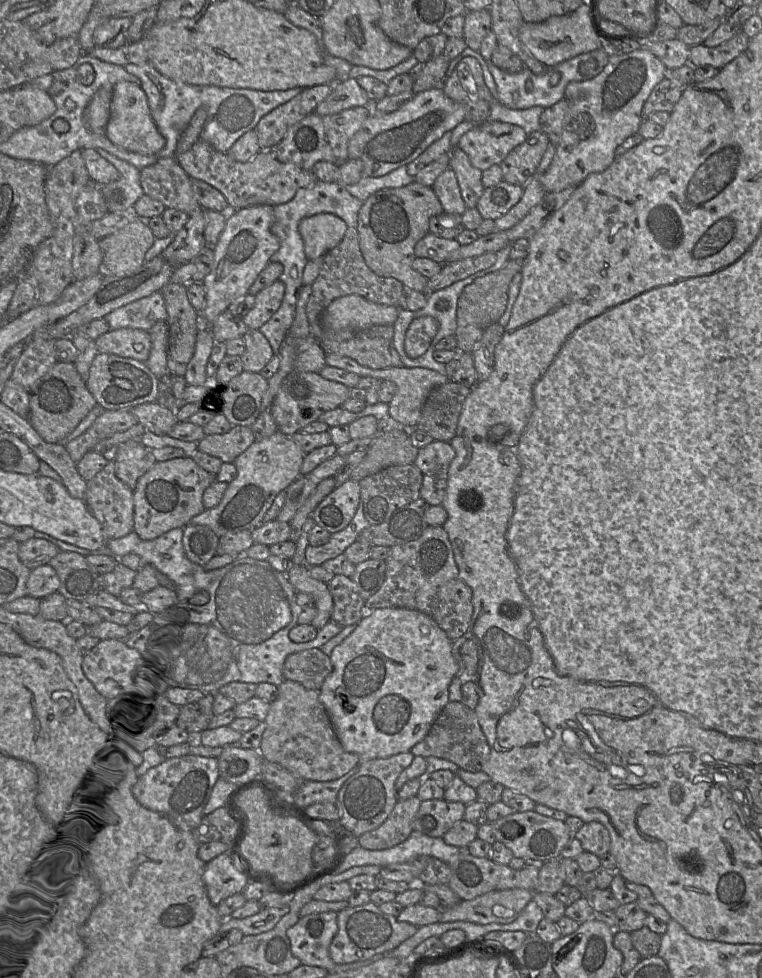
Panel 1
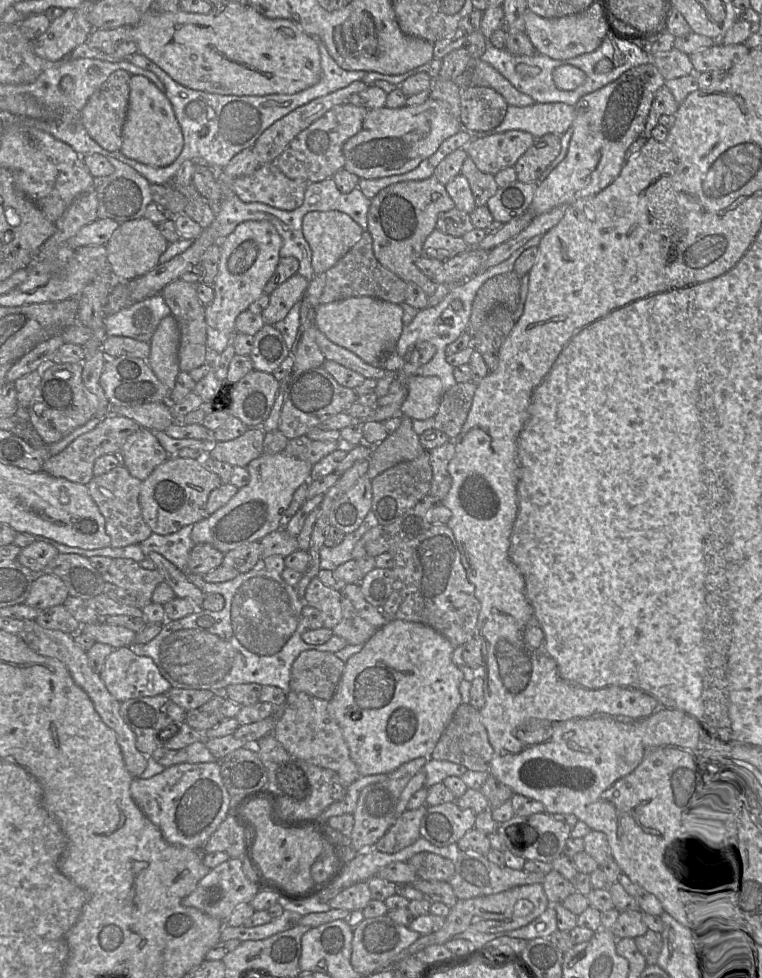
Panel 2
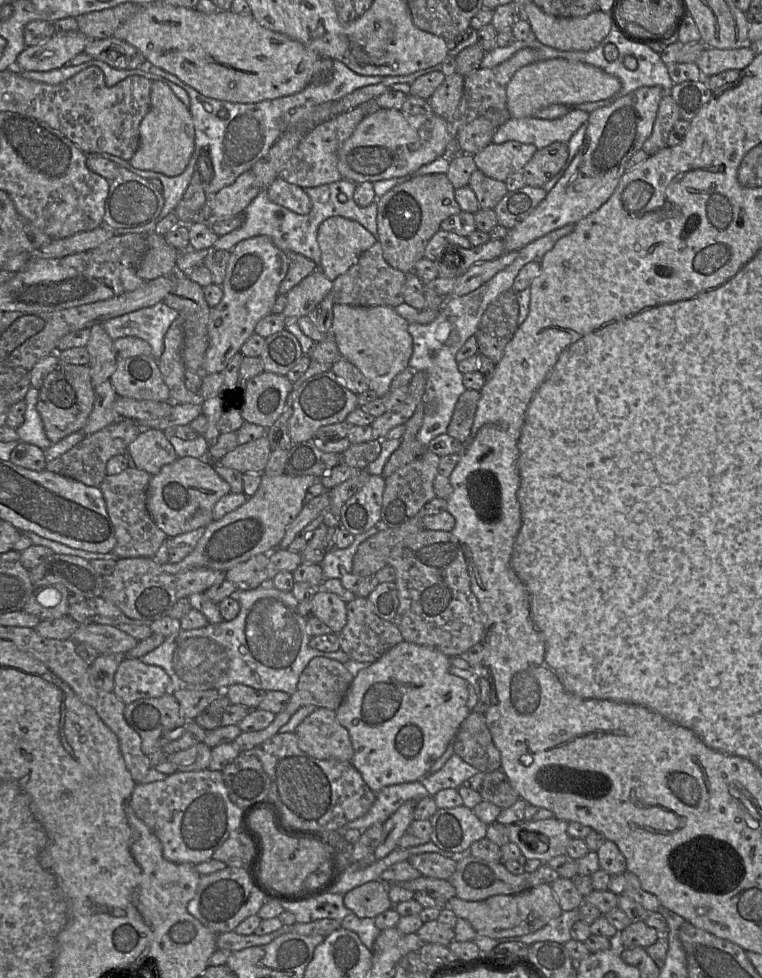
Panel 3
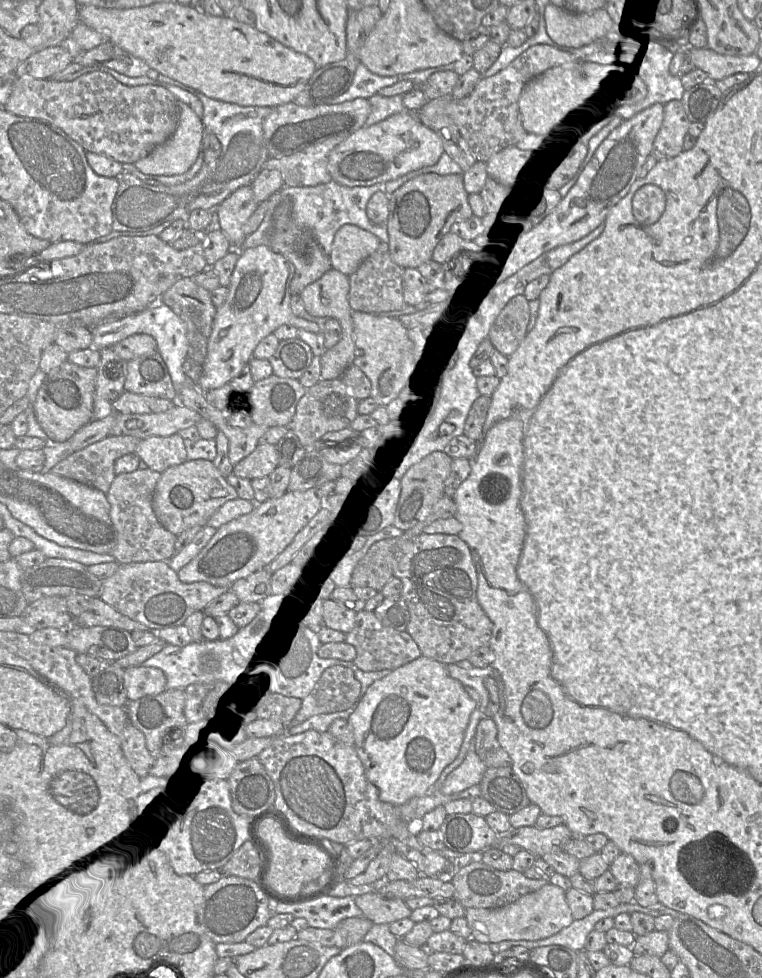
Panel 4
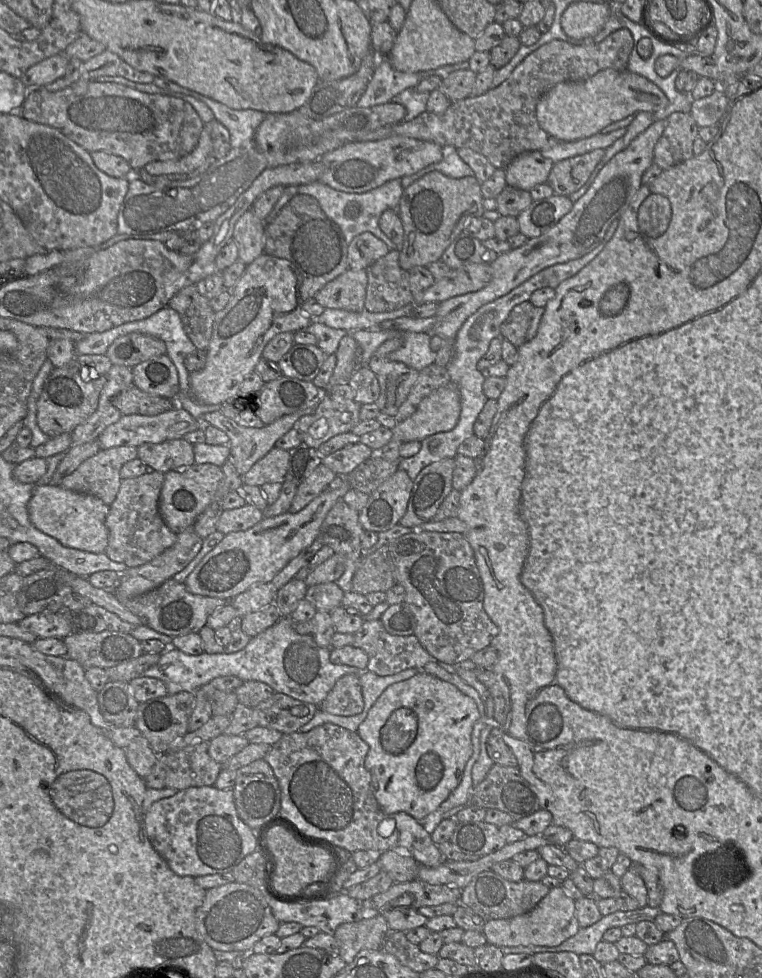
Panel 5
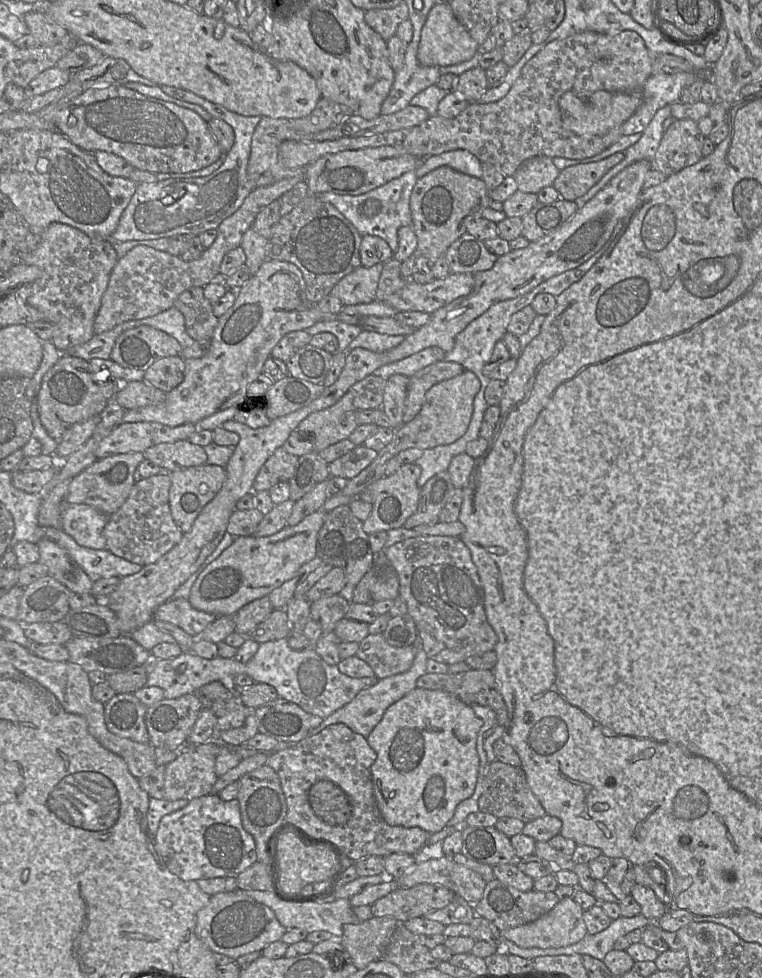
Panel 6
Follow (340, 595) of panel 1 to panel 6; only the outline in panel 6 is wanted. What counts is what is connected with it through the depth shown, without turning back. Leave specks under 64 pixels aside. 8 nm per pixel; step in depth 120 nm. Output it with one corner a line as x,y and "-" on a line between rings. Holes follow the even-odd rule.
369,634
360,643
356,655
370,665
378,679
403,673
410,669
417,653
414,645
394,647
387,643
383,634

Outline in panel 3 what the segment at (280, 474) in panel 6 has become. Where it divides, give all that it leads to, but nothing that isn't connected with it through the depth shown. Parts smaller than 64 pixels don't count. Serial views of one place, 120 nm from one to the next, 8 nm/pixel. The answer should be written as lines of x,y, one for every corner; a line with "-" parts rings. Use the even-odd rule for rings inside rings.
267,437
239,445
227,453
219,464
242,474
264,473
272,448

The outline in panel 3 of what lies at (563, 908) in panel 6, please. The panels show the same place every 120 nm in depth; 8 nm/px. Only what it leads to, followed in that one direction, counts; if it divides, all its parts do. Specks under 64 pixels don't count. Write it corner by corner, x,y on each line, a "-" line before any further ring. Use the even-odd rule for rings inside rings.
546,883
540,884
518,894
496,895
481,901
465,901
457,897
453,897
446,902
445,907
451,909
457,917
454,933
455,941
458,942
473,941
480,937
509,938
527,935
541,929
551,920
559,917
562,913
562,909
559,906
551,886

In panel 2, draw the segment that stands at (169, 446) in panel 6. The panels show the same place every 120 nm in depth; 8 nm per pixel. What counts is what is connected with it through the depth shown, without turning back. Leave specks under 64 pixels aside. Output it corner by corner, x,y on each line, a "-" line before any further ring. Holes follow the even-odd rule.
146,428
130,435
123,444
121,452
123,466
133,477
141,481
170,458
154,432

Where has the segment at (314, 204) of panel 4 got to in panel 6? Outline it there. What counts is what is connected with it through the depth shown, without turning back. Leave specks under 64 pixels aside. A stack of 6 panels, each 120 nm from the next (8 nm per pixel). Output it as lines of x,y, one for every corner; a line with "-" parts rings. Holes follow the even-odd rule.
410,171
384,185
358,196
322,192
317,193
316,197
337,208
339,212
341,212
341,214
343,214
343,216
357,229
360,235
378,236
384,239
390,246
391,250
396,253
398,249
397,233
399,228
403,226
412,227
410,197
417,180
418,177
415,171

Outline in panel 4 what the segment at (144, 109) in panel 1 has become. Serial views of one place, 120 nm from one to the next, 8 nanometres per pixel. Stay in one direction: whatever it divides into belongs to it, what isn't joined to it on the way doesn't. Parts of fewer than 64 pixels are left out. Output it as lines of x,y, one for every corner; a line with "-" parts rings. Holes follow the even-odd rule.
178,101
179,121
172,136
157,146
149,155
135,162
135,166
148,175
181,175
193,166
202,148
205,127
201,118
184,102

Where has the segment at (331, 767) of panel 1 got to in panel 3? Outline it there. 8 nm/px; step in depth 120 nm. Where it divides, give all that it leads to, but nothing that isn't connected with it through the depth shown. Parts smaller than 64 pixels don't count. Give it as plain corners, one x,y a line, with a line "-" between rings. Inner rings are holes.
317,707
294,731
299,748
320,759
352,763
353,747
348,730
336,719
336,710

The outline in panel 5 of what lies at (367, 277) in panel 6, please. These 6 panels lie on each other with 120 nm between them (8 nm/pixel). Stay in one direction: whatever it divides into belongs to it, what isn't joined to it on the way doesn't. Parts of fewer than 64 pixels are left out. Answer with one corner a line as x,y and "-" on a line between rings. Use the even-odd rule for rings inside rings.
348,269
327,283
313,299
325,309
361,311
364,309
367,281
366,270

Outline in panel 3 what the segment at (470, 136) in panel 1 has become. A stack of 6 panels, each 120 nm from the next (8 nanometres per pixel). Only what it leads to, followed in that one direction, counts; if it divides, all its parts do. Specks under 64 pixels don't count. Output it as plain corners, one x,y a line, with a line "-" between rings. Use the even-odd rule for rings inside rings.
519,141
490,143
474,154
473,159
478,170
486,176
505,182
513,173
522,171
536,150
534,145

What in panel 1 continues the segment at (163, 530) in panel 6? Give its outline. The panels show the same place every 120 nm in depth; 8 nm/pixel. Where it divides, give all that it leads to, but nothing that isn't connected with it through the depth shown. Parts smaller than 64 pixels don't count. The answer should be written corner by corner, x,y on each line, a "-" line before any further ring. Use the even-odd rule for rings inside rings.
115,461
86,481
85,502
107,539
122,538
134,529
133,489
115,474

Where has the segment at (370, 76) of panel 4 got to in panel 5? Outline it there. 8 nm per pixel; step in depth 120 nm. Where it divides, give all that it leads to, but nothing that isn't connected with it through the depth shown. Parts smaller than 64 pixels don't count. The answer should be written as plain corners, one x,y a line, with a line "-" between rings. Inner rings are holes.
379,58
357,107
372,107
391,102
400,92
414,88
422,79
418,73
395,70
386,58

